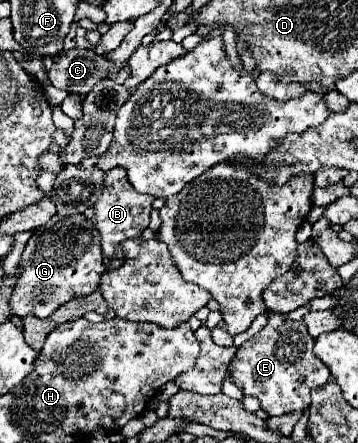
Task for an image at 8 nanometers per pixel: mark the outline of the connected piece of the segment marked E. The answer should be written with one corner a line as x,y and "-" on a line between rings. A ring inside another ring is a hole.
266,312
266,326
246,340
230,362
232,382
244,392
260,400
260,408
268,416
282,416
310,406
310,390
330,380
330,370
314,354
314,338
308,334
302,320
288,320
286,314

